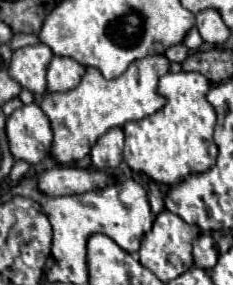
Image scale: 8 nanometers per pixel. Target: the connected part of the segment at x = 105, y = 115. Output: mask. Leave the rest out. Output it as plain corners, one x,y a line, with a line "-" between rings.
149,55
139,61
133,61
129,65
129,69
117,79
105,79
99,69
87,67
87,73
83,75
81,83
75,89
65,91
65,93
47,93
41,101
41,109
49,117
53,133
55,133
53,149
51,149
55,161
57,163
75,163
75,161
83,159
91,151
95,141
111,127
123,127
127,121
139,121
151,113
159,111
167,101
163,95
157,93
157,83
159,83
159,77
169,73
169,67
171,67
171,61
165,55

